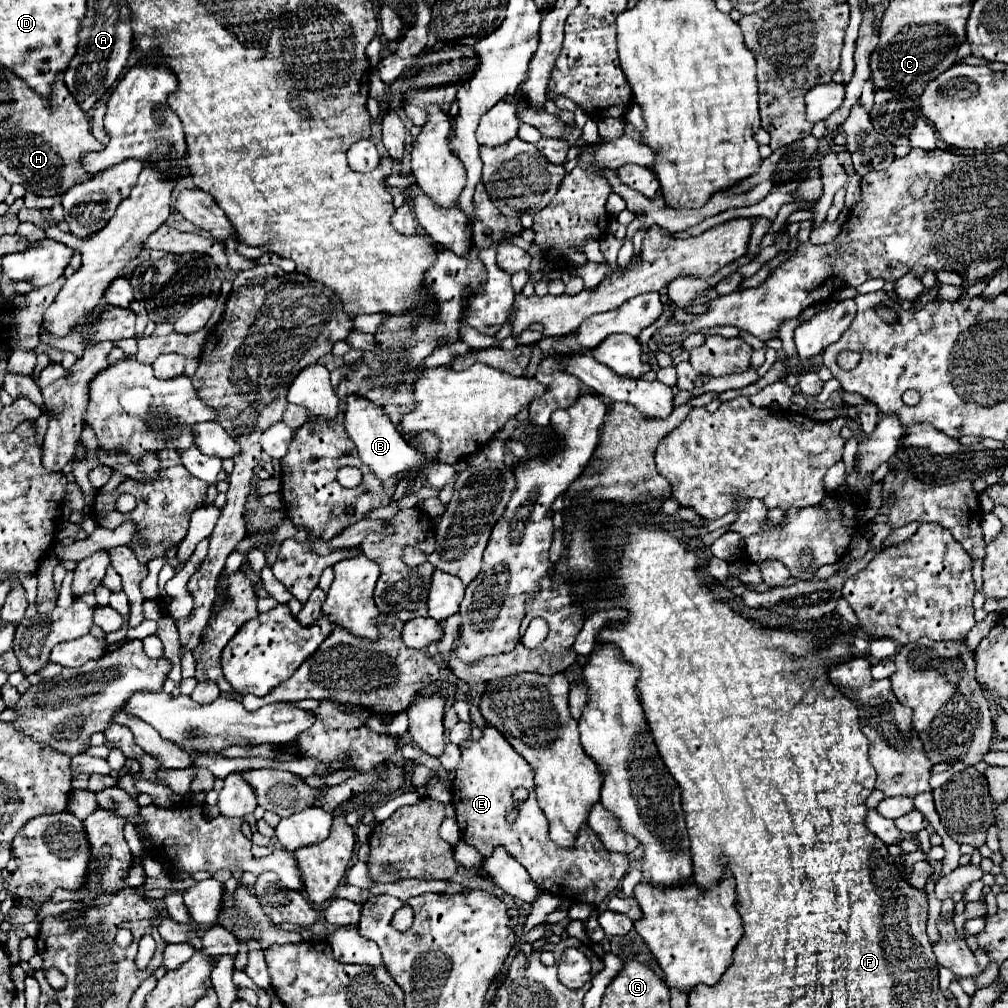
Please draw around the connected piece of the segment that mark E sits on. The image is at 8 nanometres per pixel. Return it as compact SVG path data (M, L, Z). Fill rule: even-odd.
M485 725L479 741L465 741L461 745L461 761L453 779L453 807L457 811L457 823L461 837L481 855L489 855L493 847L503 845L531 875L533 883L547 893L553 893L571 903L601 903L611 891L617 889L619 879L629 869L629 859L623 853L605 853L601 841L591 829L581 831L573 849L557 849L547 835L547 819L535 801L533 769L517 755L517 751L505 741L505 737L493 727ZM525 787L529 791L527 801L515 801L513 791ZM519 807L515 823L505 821L505 811Z

